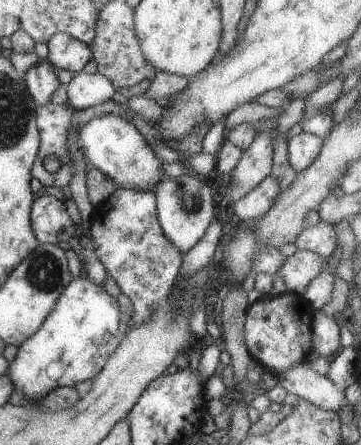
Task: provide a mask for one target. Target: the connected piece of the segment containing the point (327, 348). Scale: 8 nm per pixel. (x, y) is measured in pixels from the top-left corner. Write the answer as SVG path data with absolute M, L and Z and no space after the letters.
M315 310L311 316L310 325L310 352L330 360L341 348L338 342L338 324L334 322L333 316L328 317L320 310Z

